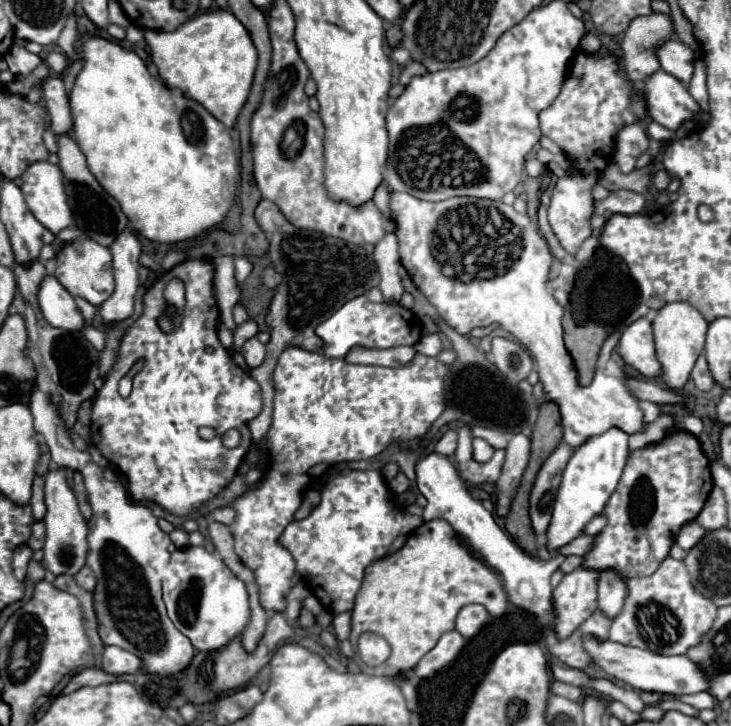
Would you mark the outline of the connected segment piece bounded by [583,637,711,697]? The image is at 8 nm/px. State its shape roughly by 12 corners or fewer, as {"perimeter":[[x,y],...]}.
{"perimeter":[[583,639],[607,675],[681,697],[709,689],[687,655]]}

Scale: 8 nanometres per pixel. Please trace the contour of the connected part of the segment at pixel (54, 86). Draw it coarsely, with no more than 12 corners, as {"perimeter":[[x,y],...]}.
{"perimeter":[[49,77],[41,83],[55,135],[73,129],[69,93],[63,81]]}

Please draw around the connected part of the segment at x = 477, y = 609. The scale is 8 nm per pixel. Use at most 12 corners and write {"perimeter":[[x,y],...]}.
{"perimeter":[[465,605],[455,629],[471,639],[489,619],[483,605]]}

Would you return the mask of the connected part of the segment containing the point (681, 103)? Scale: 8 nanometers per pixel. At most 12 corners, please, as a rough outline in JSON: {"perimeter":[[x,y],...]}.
{"perimeter":[[665,71],[643,83],[649,117],[675,131],[699,105]]}

